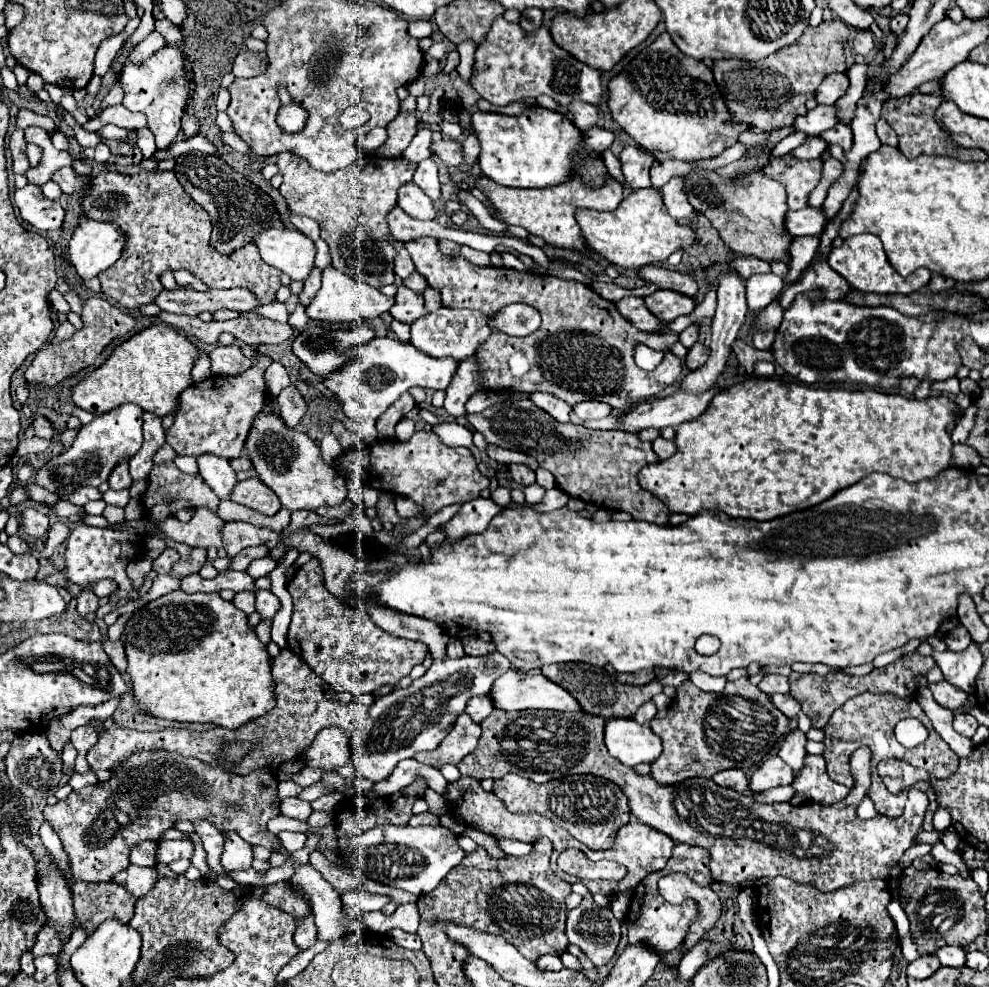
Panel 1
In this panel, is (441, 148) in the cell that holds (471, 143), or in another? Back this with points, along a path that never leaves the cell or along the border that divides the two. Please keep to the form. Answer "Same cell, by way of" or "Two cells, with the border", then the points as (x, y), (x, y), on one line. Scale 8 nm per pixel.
Two cells, with the border (458, 167), (465, 163), (462, 143)

